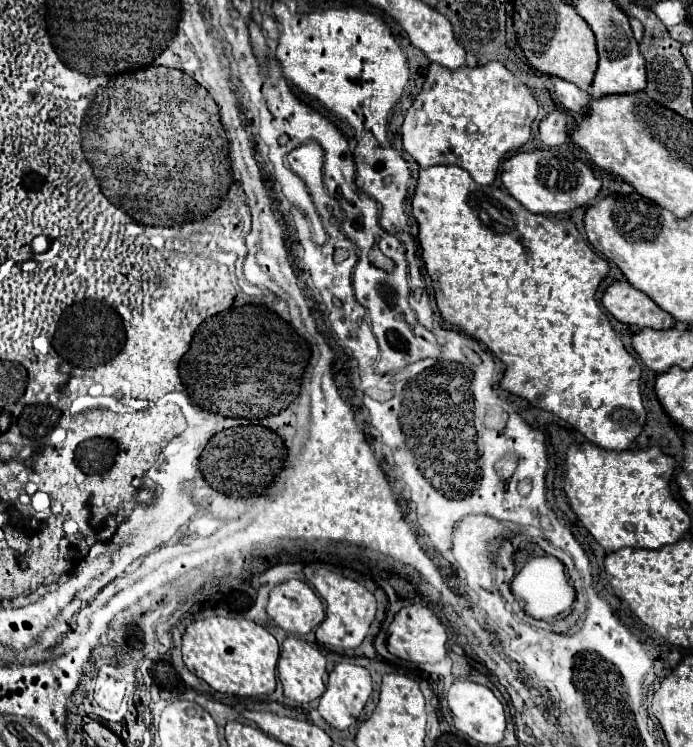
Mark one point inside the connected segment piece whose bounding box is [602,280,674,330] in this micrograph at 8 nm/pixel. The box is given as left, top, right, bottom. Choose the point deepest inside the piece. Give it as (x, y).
(621, 299)

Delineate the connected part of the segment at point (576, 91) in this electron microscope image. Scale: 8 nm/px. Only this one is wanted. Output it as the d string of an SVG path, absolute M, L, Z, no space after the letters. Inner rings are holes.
M552 76L550 80L552 80L552 84L554 84L554 90L556 90L558 100L560 100L568 110L572 110L572 112L576 112L576 114L584 114L584 112L586 112L588 102L590 102L590 98L588 98L590 94L588 94L588 92L584 92L584 90L580 90L578 86L574 86L572 82L566 82L566 80L556 78L556 76Z

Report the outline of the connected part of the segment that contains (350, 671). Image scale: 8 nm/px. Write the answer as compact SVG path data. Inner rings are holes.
M336 664L328 678L328 688L320 698L320 716L336 730L346 730L356 722L372 694L370 672L356 664Z

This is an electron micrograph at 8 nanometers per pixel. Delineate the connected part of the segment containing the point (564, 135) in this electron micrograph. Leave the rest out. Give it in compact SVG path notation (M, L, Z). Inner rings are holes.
M552 112L540 122L540 140L542 144L556 148L562 146L568 140L568 126L566 126L566 114Z

